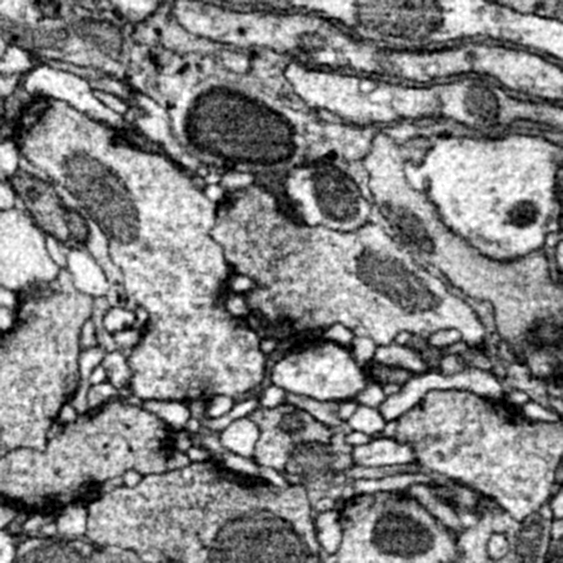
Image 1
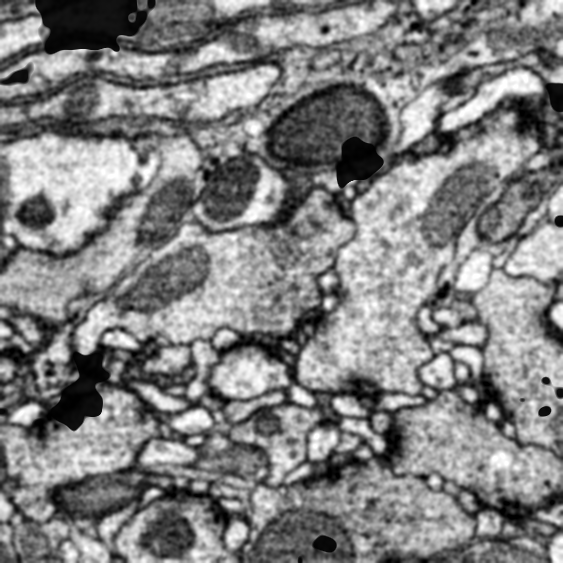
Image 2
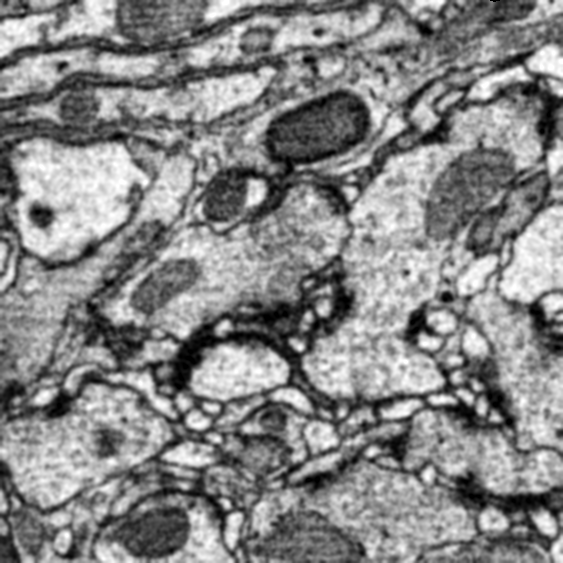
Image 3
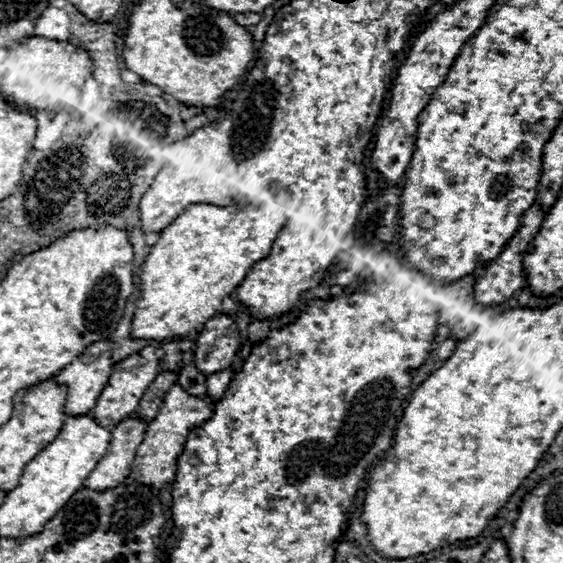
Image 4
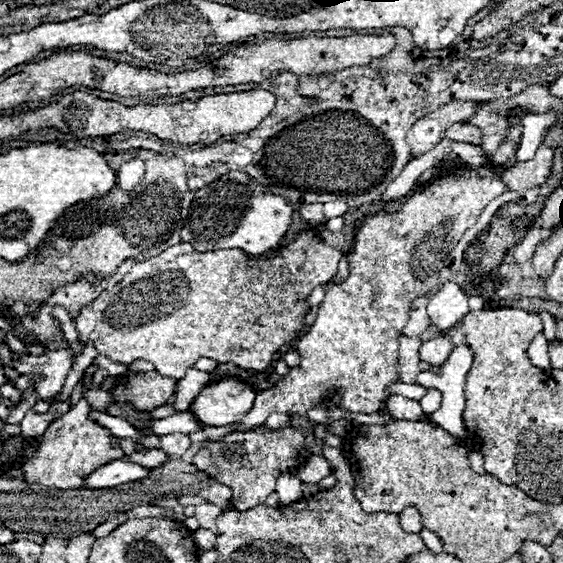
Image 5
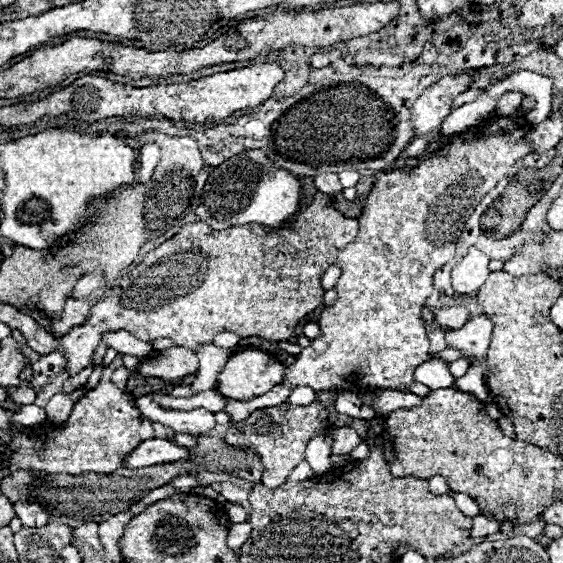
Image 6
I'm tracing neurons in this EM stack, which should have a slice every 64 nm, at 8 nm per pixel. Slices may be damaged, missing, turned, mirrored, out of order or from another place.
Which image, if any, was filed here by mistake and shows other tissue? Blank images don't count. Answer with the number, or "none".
4

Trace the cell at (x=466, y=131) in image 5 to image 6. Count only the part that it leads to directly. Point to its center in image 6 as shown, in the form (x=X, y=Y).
(x=471, y=95)

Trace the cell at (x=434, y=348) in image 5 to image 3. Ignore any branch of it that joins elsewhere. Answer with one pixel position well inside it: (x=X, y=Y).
(x=442, y=322)

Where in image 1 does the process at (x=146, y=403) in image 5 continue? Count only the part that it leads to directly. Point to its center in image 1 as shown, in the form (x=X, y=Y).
(x=395, y=355)

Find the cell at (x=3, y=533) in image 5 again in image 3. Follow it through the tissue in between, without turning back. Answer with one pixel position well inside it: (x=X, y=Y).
(x=53, y=454)

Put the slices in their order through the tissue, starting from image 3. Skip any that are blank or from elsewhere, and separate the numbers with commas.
3, 1, 2, 6, 5

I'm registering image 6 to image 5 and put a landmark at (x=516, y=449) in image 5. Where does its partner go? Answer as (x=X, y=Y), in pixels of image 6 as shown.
(x=543, y=411)

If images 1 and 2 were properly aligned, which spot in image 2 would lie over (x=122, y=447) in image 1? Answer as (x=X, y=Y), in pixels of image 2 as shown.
(x=440, y=447)

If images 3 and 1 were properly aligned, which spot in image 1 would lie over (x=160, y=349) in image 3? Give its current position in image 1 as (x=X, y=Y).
(x=402, y=349)

